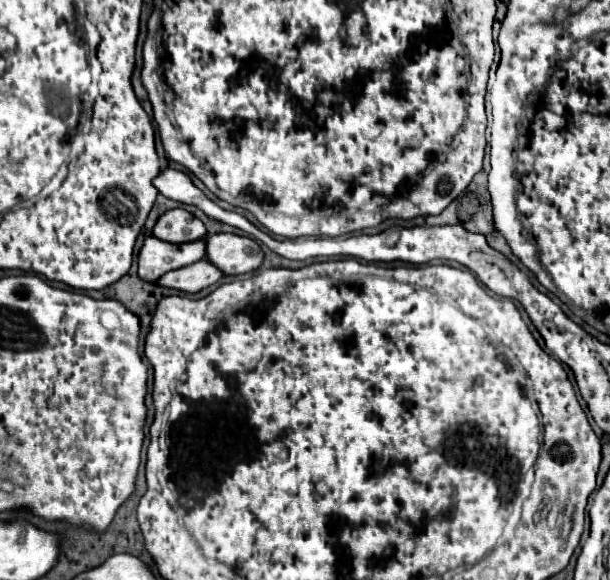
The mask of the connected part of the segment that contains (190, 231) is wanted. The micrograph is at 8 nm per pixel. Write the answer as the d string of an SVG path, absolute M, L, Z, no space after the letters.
M171 209L157 219L151 235L167 243L181 245L205 237L207 229L197 217L193 217L185 209Z

